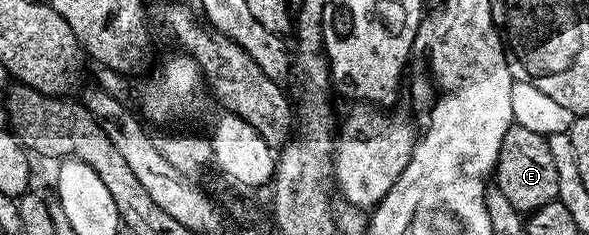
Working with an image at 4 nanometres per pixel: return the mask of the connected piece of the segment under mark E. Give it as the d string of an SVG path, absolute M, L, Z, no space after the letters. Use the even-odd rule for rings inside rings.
M514 125L507 129L495 168L495 186L511 201L517 213L532 213L559 196L559 173L546 136Z

